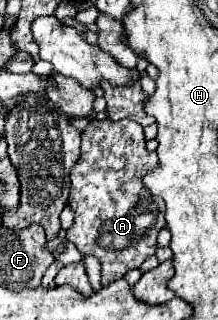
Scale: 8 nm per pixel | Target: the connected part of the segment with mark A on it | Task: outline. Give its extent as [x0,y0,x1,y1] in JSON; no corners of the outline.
[67,119,165,285]

